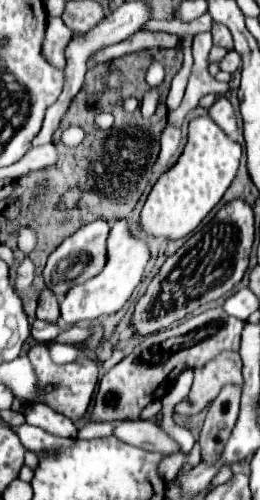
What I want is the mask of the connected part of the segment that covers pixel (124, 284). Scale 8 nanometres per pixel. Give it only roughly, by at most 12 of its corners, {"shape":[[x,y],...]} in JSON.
{"shape":[[126,220],[112,222],[108,262],[68,290],[62,320],[118,312],[140,284],[150,252]]}

